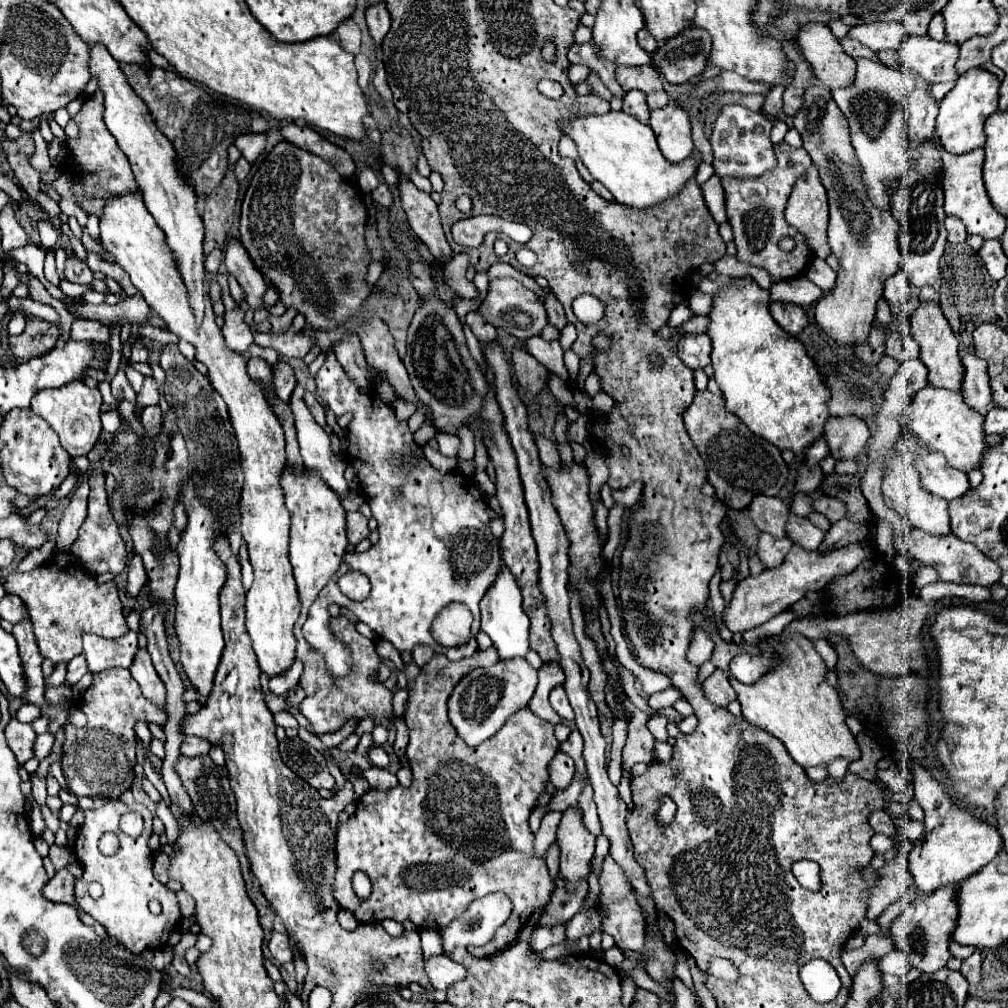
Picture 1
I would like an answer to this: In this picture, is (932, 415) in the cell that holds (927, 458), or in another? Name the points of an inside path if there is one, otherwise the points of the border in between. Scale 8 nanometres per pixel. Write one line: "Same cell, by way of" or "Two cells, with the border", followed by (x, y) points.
Two cells, with the border (904, 425), (910, 428), (911, 432), (914, 432), (915, 436), (918, 436), (918, 439), (923, 444), (943, 453), (946, 461), (952, 467), (967, 474)

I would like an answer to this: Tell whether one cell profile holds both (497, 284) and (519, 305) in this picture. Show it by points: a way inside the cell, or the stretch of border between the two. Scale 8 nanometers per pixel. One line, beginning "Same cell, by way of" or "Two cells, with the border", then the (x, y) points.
Same cell, by way of (511, 292)

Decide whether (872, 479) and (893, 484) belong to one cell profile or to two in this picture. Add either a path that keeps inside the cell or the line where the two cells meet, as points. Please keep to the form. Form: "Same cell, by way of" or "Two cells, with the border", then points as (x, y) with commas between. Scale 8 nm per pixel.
Two cells, with the border (885, 498), (883, 498), (882, 491), (883, 480), (885, 477), (885, 462), (887, 458), (890, 458), (893, 455), (894, 447)

